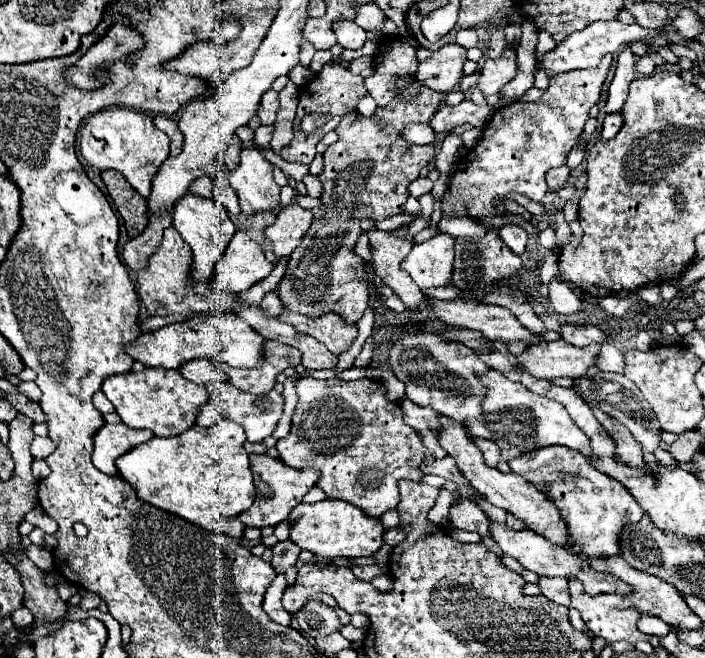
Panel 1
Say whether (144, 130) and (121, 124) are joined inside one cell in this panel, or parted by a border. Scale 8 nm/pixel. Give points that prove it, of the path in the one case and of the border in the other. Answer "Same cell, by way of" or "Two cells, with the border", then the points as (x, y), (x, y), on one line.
Same cell, by way of (132, 130)

